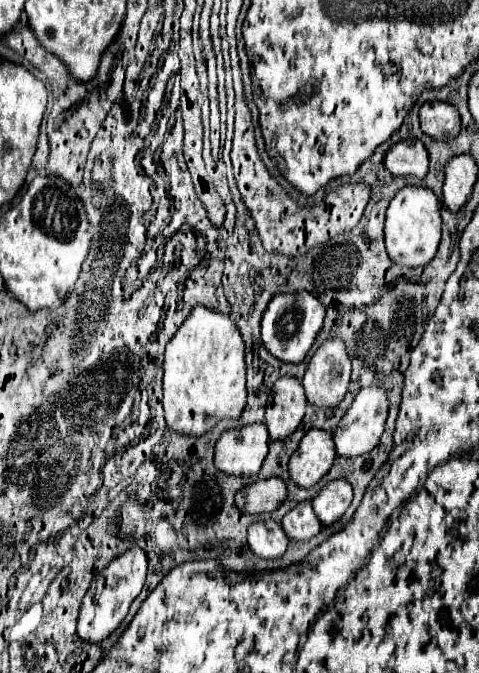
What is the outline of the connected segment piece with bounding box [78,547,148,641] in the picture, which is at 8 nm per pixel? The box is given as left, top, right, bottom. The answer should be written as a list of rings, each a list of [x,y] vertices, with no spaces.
[[[132,547],[114,561],[110,561],[102,575],[104,579],[94,579],[84,601],[80,607],[80,619],[78,619],[78,635],[82,639],[106,639],[126,617],[130,603],[138,597],[146,583],[146,573],[148,573],[148,557],[140,547]]]

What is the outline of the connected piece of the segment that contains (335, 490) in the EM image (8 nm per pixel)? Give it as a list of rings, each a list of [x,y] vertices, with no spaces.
[[[336,479],[330,481],[312,501],[314,513],[320,519],[320,523],[324,527],[330,527],[332,523],[336,523],[348,509],[352,501],[352,489],[348,485],[346,479]]]

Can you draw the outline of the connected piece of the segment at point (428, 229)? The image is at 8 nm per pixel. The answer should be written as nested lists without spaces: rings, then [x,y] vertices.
[[[404,187],[394,195],[386,211],[384,241],[388,257],[400,267],[424,267],[428,265],[440,245],[440,203],[436,195],[426,187]]]

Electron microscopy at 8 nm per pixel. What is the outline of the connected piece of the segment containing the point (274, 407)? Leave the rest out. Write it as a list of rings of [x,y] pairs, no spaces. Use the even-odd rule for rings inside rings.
[[[280,377],[268,399],[266,407],[266,429],[272,441],[290,437],[306,413],[304,387],[294,377]]]

